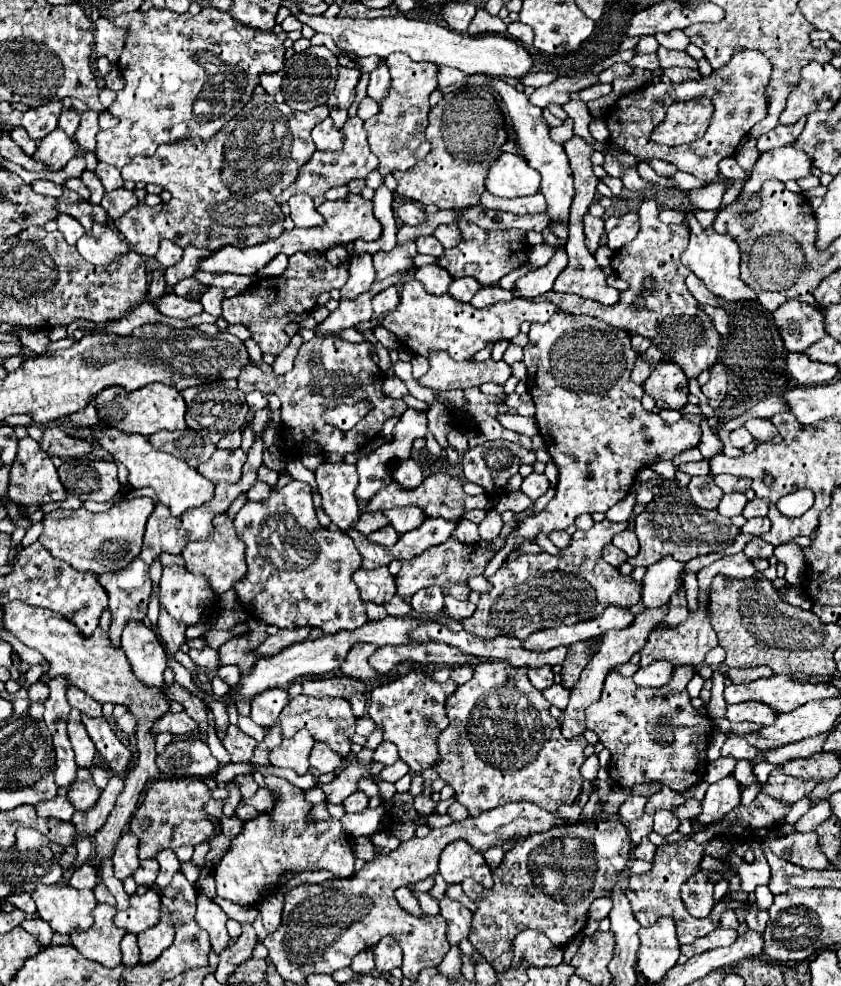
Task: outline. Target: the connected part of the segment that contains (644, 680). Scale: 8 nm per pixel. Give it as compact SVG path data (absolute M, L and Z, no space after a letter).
M652 662L650 666L640 668L632 678L638 686L664 686L668 682L668 676L672 674L672 664L664 662Z

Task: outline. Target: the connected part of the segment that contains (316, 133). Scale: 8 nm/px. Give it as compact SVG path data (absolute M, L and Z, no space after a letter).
M326 118L312 130L312 140L316 144L316 150L340 150L342 148L342 136L332 126L332 120Z

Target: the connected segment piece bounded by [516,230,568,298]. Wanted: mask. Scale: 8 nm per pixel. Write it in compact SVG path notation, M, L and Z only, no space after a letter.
M544 230L544 240L546 240L546 244L550 244L554 248L554 254L546 266L536 268L516 280L516 296L520 296L520 298L534 298L534 296L540 296L540 294L546 294L548 290L552 290L556 276L568 264L566 248L556 246L556 236L550 230Z

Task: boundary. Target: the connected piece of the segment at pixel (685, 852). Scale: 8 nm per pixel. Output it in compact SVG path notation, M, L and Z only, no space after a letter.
M686 836L674 844L666 844L666 846L658 846L656 850L656 860L652 864L652 870L640 876L630 876L628 888L626 888L626 896L632 904L632 912L636 916L636 920L648 928L652 926L660 916L672 916L678 928L678 940L680 944L692 944L696 938L706 936L708 932L712 932L718 924L720 924L720 916L728 910L728 902L726 900L736 900L736 902L746 902L748 894L744 890L738 892L728 892L722 900L718 900L710 912L710 916L706 918L694 918L688 914L688 910L684 908L684 902L680 900L680 886L684 884L684 880L688 880L694 872L700 870L700 862L704 858L704 850L712 840L708 840L706 844L696 844L694 836Z

